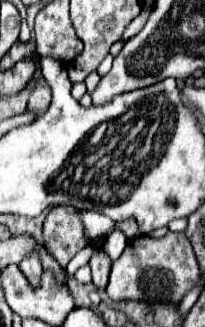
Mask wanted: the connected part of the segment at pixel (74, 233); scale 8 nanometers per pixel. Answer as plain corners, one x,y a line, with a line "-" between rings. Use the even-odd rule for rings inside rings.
53,207
43,223
43,237
47,251
65,267
81,249
89,245
83,237
83,221
79,221
79,211
71,207

